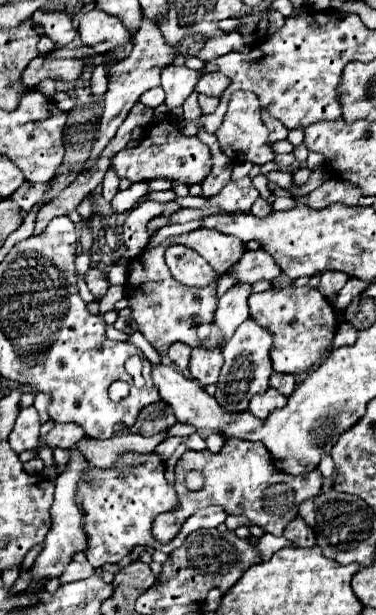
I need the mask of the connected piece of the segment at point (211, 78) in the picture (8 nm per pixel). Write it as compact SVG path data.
M210 72L210 74L202 74L200 82L196 84L196 92L202 92L206 96L216 96L220 98L222 92L228 86L228 78L220 72Z

